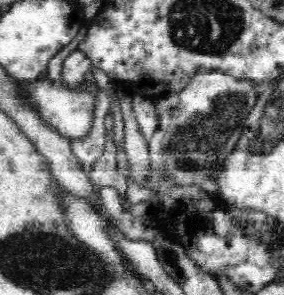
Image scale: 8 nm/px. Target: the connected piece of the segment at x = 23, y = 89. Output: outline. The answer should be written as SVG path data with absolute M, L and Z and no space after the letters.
M46 75L33 81L17 82L17 95L25 100L25 106L33 108L41 123L52 127L56 134L63 136L69 144L71 141L85 139L91 132L96 108L96 96L90 89L71 89L66 85L63 78L51 80Z

